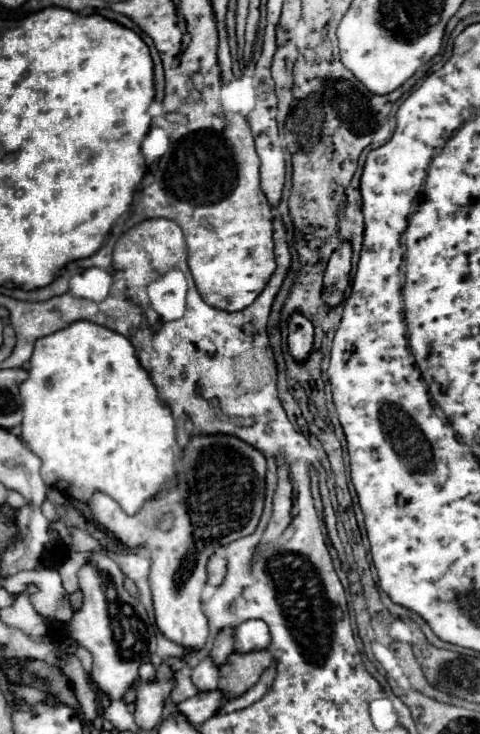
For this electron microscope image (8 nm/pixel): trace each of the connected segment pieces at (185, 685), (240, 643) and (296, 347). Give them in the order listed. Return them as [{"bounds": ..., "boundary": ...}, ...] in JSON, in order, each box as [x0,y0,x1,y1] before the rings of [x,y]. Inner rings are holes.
[{"bounds":[170,673,198,703],"boundary":[[[176,673],[176,689],[170,695],[170,701],[180,703],[180,701],[184,701],[188,697],[194,697],[196,693],[198,693],[198,689],[192,685],[192,679],[186,677],[186,675],[182,675],[182,673]]]},{"bounds":[236,619,270,653],"boundary":[[[250,619],[236,627],[236,651],[248,653],[254,649],[266,649],[270,645],[270,629],[262,619]]]},{"bounds":[288,313,314,363],"boundary":[[[294,313],[288,321],[288,349],[290,349],[292,357],[296,359],[296,363],[308,361],[308,357],[312,353],[312,345],[314,345],[312,323],[304,315]]]}]

